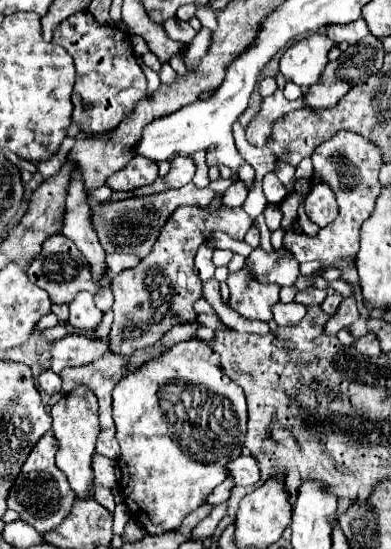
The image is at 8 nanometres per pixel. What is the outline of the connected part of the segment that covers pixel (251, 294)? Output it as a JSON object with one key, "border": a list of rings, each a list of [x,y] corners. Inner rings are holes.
{"border":[[[238,270],[228,276],[226,284],[230,286],[230,308],[236,310],[242,318],[248,320],[272,320],[272,306],[278,302],[280,286],[256,282],[248,270]]]}

